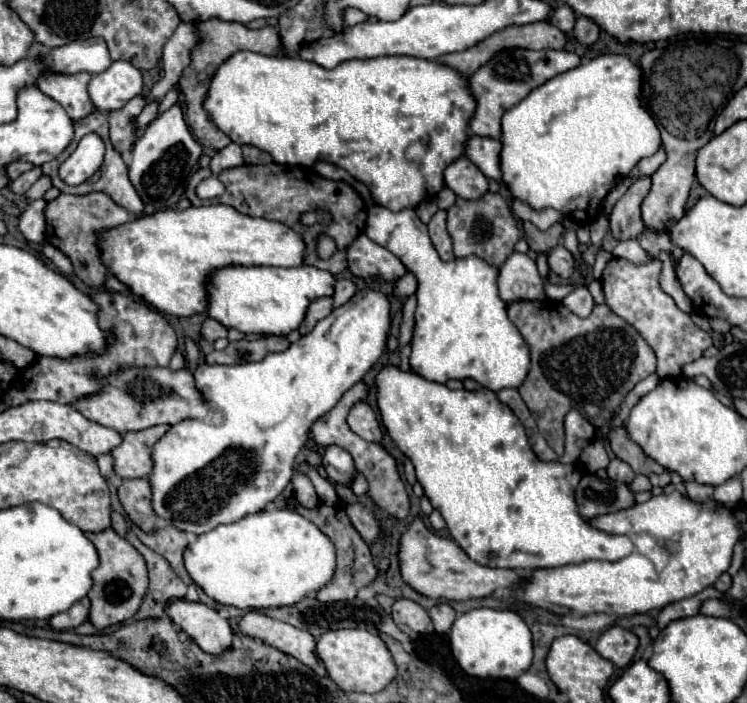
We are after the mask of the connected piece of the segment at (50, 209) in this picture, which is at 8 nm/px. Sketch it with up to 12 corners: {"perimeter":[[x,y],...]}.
{"perimeter":[[60,193],[46,207],[46,241],[88,287],[108,275],[96,231],[132,219],[110,195]]}

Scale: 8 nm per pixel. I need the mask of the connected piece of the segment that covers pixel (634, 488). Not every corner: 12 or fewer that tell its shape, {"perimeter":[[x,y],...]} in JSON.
{"perimeter":[[636,475],[630,483],[632,493],[650,491],[646,475]]}

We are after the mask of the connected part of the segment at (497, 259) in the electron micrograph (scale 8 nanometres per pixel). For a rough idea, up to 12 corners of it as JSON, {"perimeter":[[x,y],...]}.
{"perimeter":[[498,193],[456,199],[448,233],[456,257],[500,267],[522,237]]}

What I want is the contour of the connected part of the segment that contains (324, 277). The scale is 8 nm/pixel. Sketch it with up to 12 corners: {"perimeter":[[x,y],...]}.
{"perimeter":[[316,267],[212,269],[206,315],[288,335],[336,277]]}

